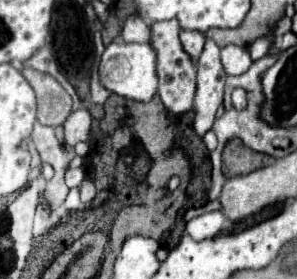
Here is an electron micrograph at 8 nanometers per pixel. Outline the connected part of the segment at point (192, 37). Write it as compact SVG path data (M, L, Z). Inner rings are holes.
M182 31L180 33L180 41L182 41L182 47L184 51L196 61L198 55L202 53L202 47L204 47L204 35L198 33L198 31Z

